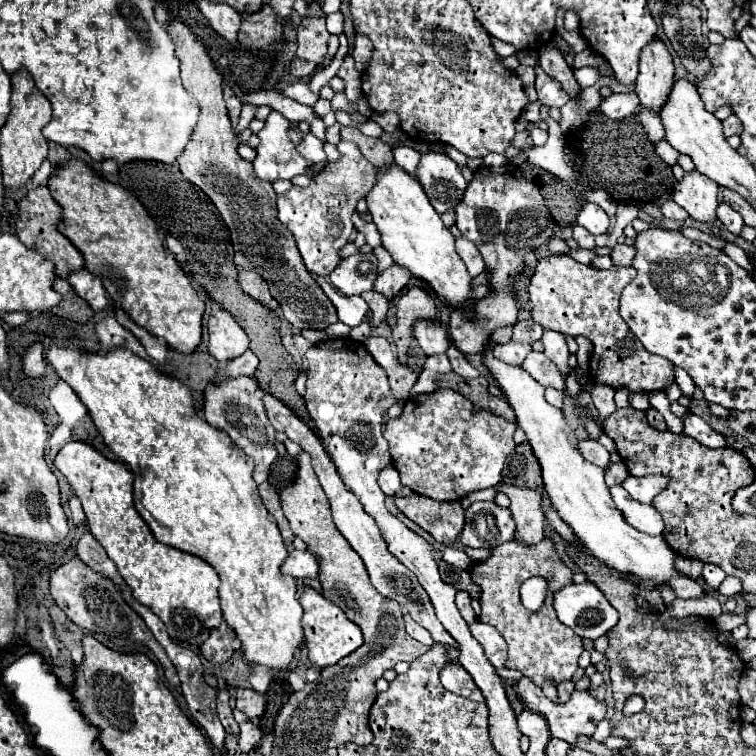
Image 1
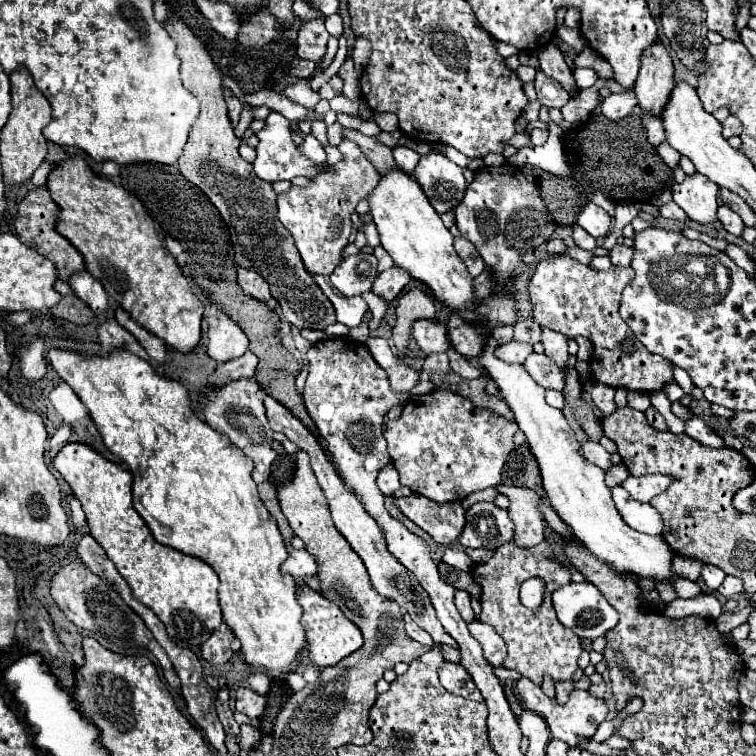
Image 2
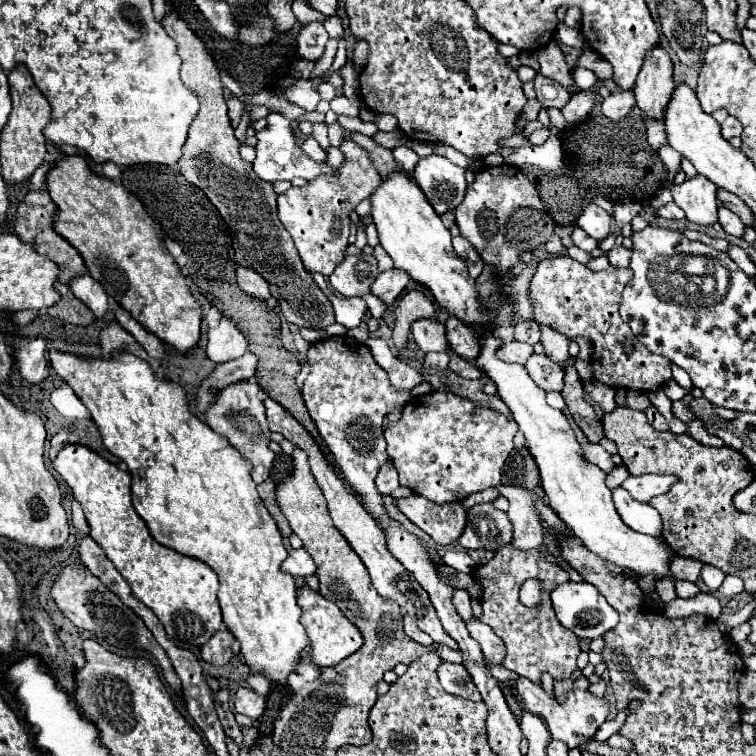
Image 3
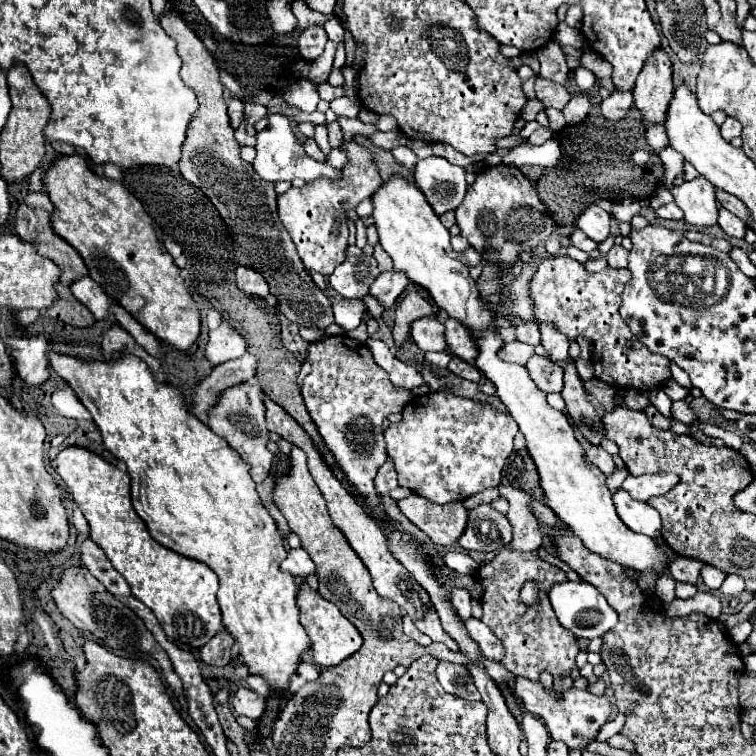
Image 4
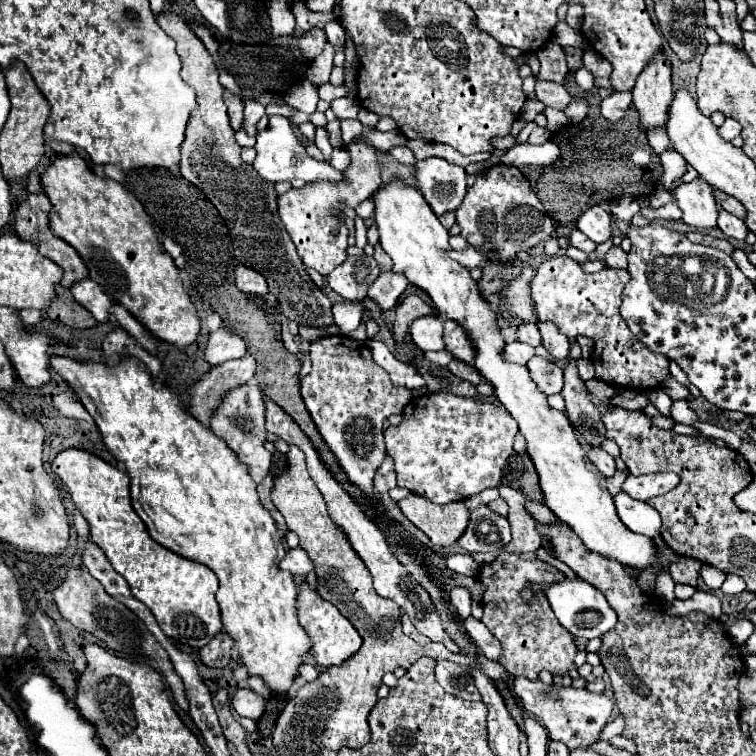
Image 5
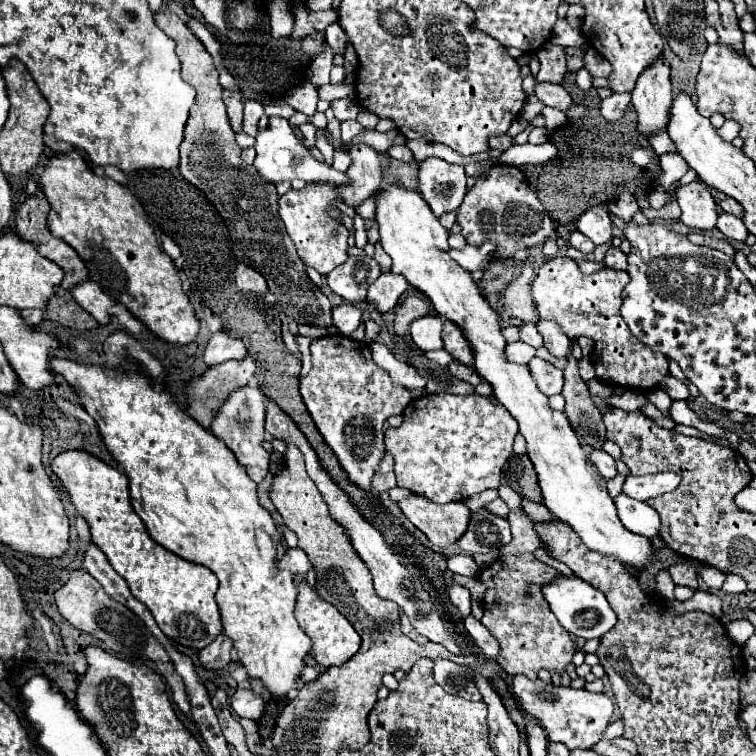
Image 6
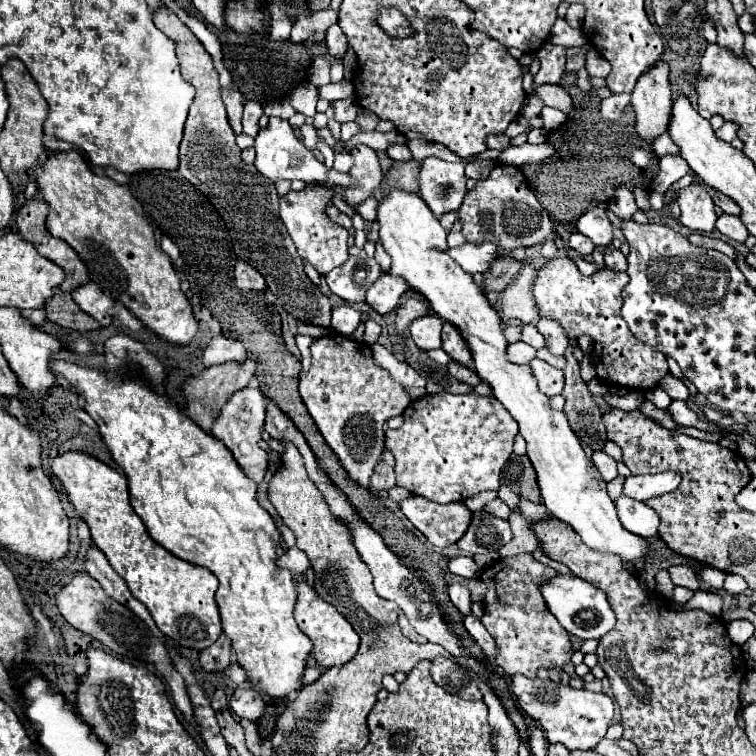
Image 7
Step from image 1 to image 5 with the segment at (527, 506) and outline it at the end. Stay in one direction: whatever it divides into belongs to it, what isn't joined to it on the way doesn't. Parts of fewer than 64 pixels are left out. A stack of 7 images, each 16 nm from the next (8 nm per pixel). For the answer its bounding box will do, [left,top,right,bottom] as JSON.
[500,486,542,552]

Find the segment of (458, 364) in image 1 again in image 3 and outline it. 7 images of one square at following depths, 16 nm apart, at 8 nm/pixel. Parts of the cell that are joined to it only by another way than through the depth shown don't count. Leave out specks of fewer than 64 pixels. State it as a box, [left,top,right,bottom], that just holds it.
[448,352,482,380]

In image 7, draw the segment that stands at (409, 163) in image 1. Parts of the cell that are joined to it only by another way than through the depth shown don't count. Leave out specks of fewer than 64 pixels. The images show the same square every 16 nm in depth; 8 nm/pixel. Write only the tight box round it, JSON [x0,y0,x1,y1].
[386,144,412,162]

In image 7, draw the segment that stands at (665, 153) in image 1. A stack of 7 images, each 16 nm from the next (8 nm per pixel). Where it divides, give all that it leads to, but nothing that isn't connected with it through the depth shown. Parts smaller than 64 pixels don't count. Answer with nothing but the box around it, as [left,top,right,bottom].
[650,156,690,194]

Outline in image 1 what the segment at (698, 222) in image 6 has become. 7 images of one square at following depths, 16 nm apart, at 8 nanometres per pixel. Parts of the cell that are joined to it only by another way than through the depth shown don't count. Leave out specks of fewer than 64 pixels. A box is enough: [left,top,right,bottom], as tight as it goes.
[672,172,718,224]

